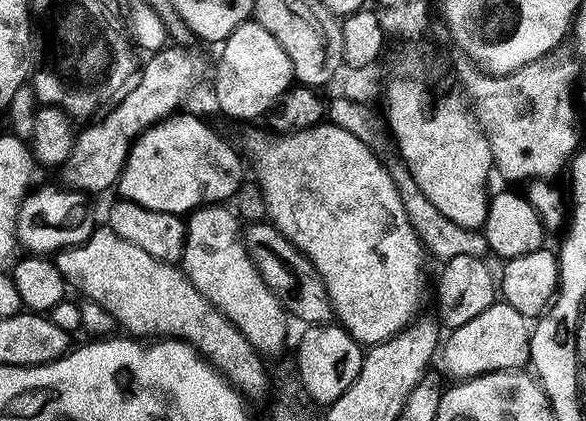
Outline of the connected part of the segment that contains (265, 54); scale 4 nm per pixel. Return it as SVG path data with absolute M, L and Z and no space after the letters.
M254 19L237 26L222 42L223 54L219 57L219 70L213 77L213 89L217 94L217 105L233 117L251 121L266 109L274 110L286 97L293 85L293 74L289 55L281 51L281 43L265 31Z

